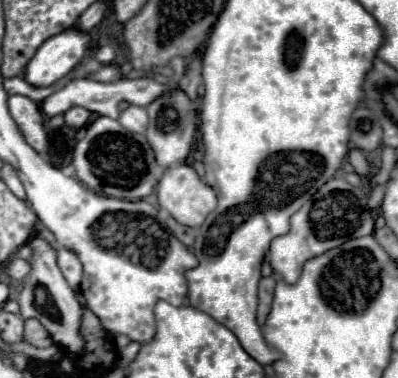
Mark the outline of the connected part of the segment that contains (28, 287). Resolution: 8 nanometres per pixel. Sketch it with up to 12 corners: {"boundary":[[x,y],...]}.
{"boundary":[[37,231],[31,273],[17,299],[21,319],[39,319],[75,357],[81,305]]}

